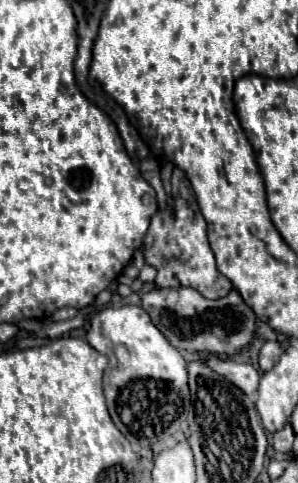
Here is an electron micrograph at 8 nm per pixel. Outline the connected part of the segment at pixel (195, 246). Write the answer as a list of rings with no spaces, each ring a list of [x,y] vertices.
[[[175,167],[171,175],[171,195],[174,208],[158,210],[152,217],[149,229],[143,239],[143,255],[145,263],[157,269],[155,287],[193,287],[207,299],[221,299],[225,297],[233,285],[231,281],[217,271],[213,251],[207,241],[207,227],[205,219],[197,209],[193,189],[185,173]]]

